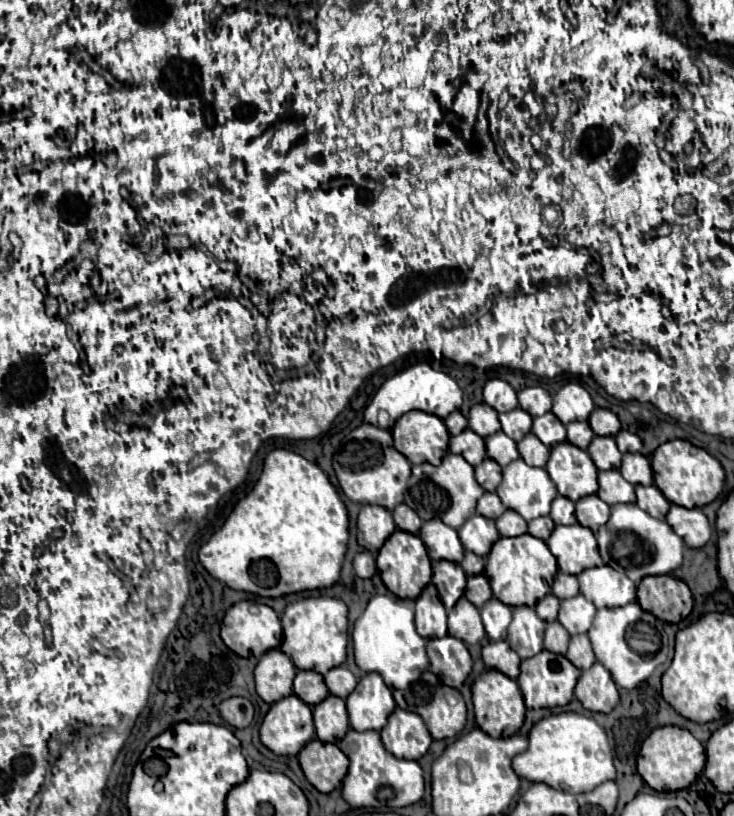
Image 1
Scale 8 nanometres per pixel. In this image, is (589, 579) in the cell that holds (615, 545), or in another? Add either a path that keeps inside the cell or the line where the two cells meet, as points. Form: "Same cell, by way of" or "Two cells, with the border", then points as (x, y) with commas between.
Two cells, with the border (604, 565), (614, 568), (616, 572), (624, 573), (637, 585)

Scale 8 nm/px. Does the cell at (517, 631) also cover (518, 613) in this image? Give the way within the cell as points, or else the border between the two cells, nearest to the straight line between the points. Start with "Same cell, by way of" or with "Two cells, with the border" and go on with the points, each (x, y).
Same cell, by way of (518, 622)

